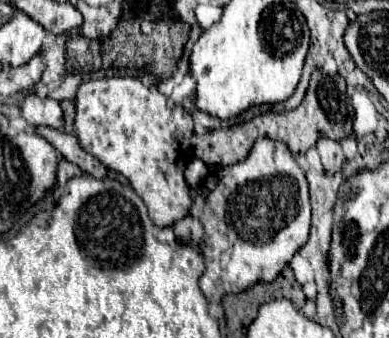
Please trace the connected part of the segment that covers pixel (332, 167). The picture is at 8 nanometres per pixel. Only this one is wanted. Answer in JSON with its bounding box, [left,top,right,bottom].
[317,139,345,173]

